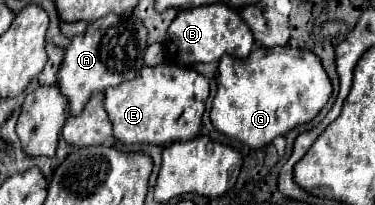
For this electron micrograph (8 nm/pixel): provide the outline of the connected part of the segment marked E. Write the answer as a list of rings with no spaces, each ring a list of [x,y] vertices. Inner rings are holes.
[[[175,64],[145,66],[135,80],[121,82],[105,92],[105,110],[113,122],[113,134],[123,144],[167,146],[177,140],[191,140],[201,130],[201,116],[209,98],[209,80],[195,70]]]

